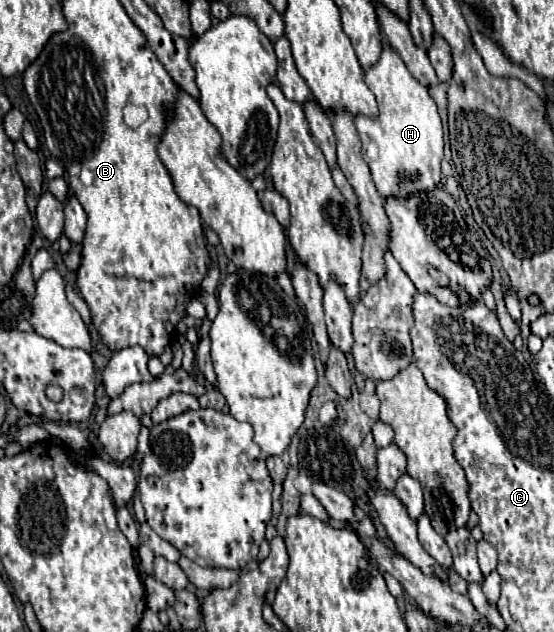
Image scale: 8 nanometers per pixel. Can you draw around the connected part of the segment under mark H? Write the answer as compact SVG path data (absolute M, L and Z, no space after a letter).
M384 45L380 59L364 71L366 85L378 101L376 117L354 117L362 141L362 157L368 163L380 195L406 197L414 191L430 191L440 181L440 161L444 155L444 133L436 103L406 69L404 61Z

